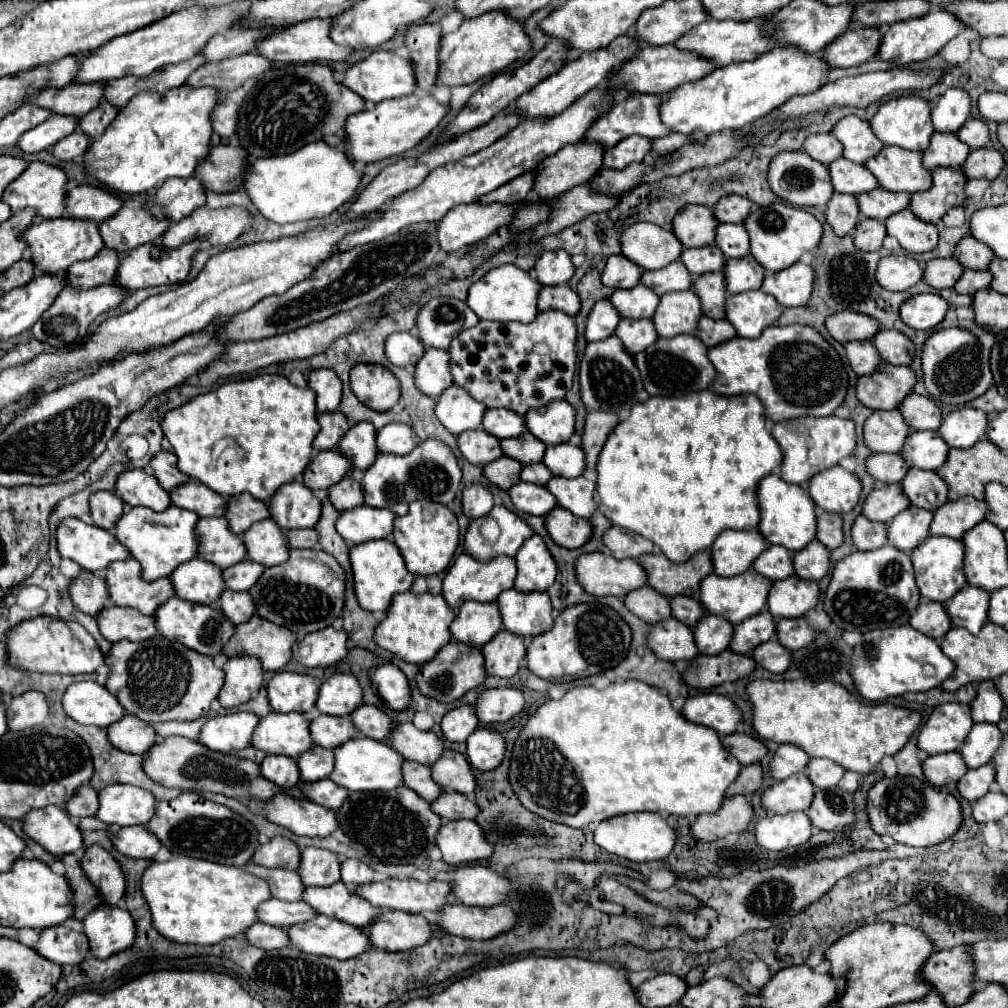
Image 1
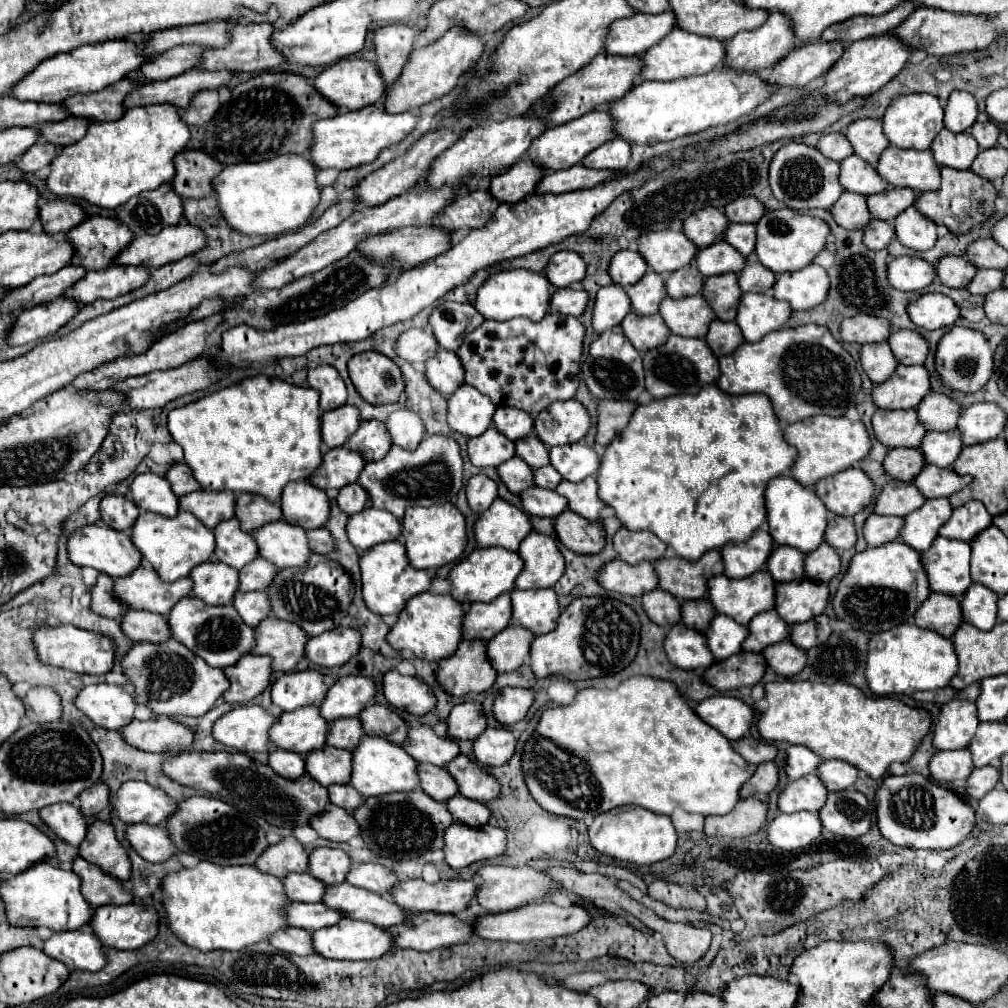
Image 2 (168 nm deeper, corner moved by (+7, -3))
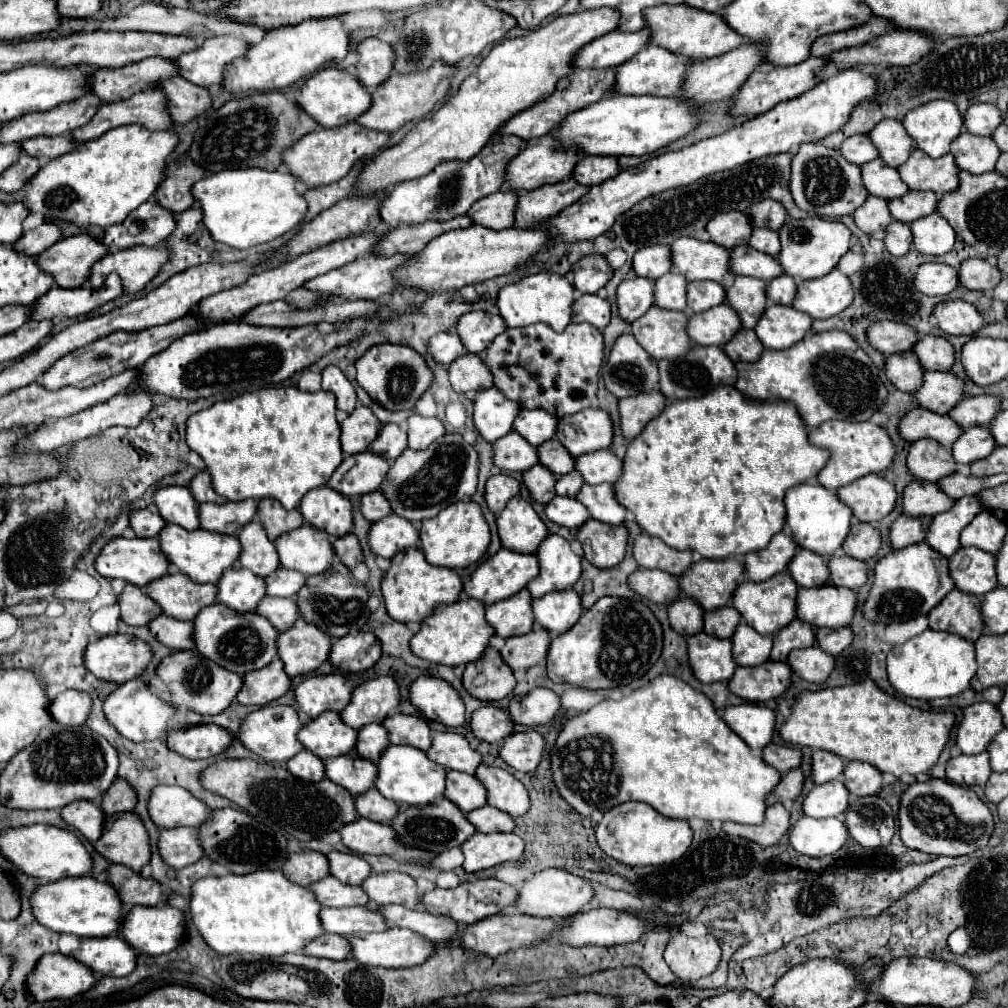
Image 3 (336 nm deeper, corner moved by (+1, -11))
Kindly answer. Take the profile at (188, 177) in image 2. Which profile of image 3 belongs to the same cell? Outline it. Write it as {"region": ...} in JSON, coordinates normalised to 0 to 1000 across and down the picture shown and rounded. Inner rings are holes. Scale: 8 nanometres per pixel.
{"region":[[[187,156],[167,162],[165,178],[155,189],[157,201],[171,211],[188,207],[194,201],[192,195],[188,195],[188,184],[192,184],[192,180],[198,180],[200,176],[204,176],[204,168],[200,168]]]}

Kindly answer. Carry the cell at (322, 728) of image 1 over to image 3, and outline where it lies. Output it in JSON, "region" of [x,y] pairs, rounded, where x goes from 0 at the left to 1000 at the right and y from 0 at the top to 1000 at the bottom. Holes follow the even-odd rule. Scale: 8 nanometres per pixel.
{"region":[[[361,719],[355,725],[355,735],[353,735],[353,747],[365,755],[373,755],[379,747],[379,743],[385,739],[385,727],[379,719]]]}

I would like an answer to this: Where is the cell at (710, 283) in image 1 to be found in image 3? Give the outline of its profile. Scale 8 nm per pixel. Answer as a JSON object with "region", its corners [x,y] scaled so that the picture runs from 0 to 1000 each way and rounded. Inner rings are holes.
{"region":[[[732,273],[724,287],[720,287],[720,301],[732,311],[738,326],[748,326],[752,314],[760,305],[760,281],[746,275]]]}

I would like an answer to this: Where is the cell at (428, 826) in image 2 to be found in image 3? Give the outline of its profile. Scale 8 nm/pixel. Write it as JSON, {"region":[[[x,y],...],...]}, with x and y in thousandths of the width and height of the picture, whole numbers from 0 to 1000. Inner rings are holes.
{"region":[[[435,791],[435,795],[429,795],[425,799],[419,801],[411,801],[411,799],[397,799],[393,811],[385,816],[395,834],[403,840],[415,840],[415,842],[423,842],[429,846],[438,846],[444,844],[448,840],[456,840],[458,834],[462,834],[464,830],[470,828],[470,818],[462,814],[460,807],[442,791]]]}

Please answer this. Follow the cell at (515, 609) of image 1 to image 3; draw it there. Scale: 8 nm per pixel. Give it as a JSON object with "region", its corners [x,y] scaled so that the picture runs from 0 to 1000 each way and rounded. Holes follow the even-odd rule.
{"region":[[[550,586],[542,592],[528,596],[530,604],[530,618],[544,628],[558,630],[562,628],[575,612],[575,592],[571,586]]]}

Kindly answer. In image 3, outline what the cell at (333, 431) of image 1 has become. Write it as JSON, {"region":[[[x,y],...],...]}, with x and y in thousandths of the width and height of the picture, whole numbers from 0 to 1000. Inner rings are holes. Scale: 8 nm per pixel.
{"region":[[[355,402],[351,410],[347,410],[337,420],[337,426],[339,426],[337,439],[339,439],[341,451],[353,451],[363,447],[365,441],[373,436],[377,424],[379,420],[371,414],[371,410],[365,404]]]}

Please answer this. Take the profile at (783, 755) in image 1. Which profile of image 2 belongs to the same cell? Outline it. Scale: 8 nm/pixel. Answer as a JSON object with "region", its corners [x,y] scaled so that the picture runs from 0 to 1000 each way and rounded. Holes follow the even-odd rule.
{"region":[[[784,739],[780,745],[780,767],[784,773],[794,773],[812,763],[815,751],[810,749],[806,743],[796,739]]]}

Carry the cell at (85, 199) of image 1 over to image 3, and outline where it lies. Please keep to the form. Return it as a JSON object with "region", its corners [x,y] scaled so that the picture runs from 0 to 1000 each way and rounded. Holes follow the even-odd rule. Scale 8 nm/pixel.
{"region":[[[44,219],[40,225],[24,231],[16,241],[14,247],[24,253],[40,253],[46,245],[54,243],[58,237],[62,237],[62,229],[56,221]]]}

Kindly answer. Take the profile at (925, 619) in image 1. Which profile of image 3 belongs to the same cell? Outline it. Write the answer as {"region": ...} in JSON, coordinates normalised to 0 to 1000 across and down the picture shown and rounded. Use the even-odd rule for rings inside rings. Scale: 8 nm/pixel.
{"region":[[[944,584],[923,608],[923,624],[937,628],[950,628],[962,636],[968,636],[976,628],[976,618],[972,610],[972,594],[968,590],[958,590]]]}

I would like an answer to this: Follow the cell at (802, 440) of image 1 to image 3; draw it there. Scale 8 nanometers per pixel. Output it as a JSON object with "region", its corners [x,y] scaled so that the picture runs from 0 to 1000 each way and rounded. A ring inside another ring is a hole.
{"region":[[[819,418],[802,428],[802,438],[823,449],[817,465],[810,471],[812,479],[823,487],[829,487],[835,481],[841,481],[861,469],[873,469],[883,463],[887,453],[887,441],[881,430],[863,418],[843,420],[843,418]]]}

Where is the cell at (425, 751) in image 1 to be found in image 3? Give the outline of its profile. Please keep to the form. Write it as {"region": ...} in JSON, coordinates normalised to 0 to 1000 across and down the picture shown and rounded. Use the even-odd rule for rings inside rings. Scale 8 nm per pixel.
{"region":[[[433,727],[423,749],[427,749],[427,753],[440,763],[460,767],[470,767],[478,755],[478,751],[466,743],[462,731],[454,727]]]}

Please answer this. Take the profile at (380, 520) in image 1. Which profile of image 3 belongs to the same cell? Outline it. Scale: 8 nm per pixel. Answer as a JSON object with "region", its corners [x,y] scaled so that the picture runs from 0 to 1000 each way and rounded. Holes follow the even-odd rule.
{"region":[[[385,511],[369,519],[365,527],[365,541],[369,549],[387,555],[391,549],[401,547],[415,539],[415,525],[399,513]]]}

